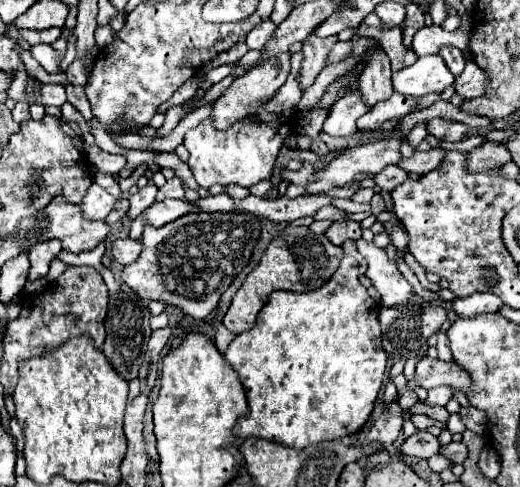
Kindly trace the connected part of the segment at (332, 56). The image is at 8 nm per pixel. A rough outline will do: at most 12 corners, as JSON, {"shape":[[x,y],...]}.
{"shape":[[337,41],[327,55],[327,65],[351,55],[351,41]]}

